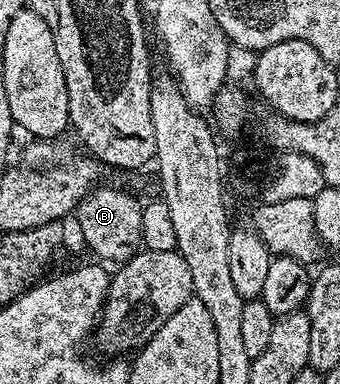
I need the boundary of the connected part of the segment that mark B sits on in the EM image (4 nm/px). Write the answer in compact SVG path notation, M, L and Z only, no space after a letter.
M96 186L85 197L73 213L73 220L79 223L79 232L92 252L92 257L106 262L111 266L118 266L130 260L140 251L143 239L141 238L141 214L143 204L135 196L127 192L118 192L115 188Z

